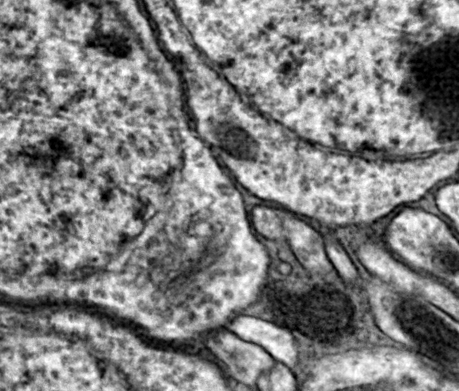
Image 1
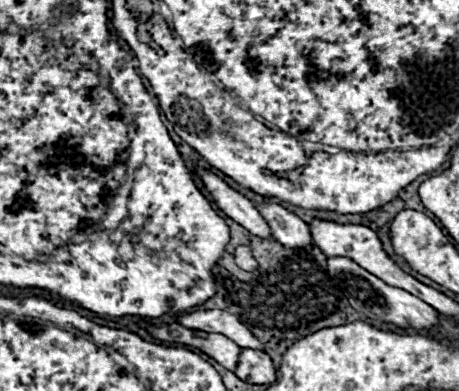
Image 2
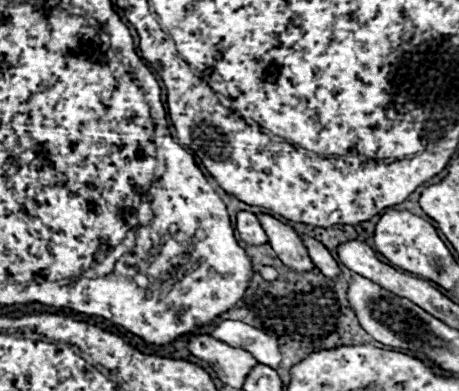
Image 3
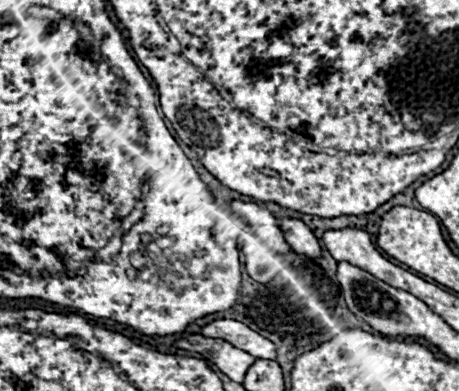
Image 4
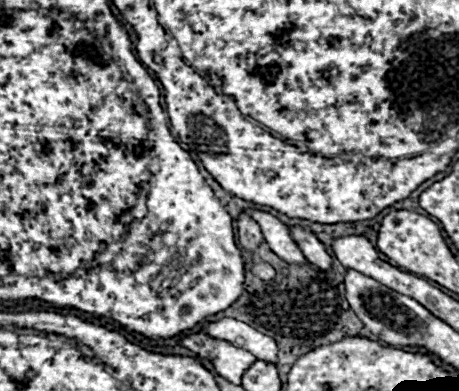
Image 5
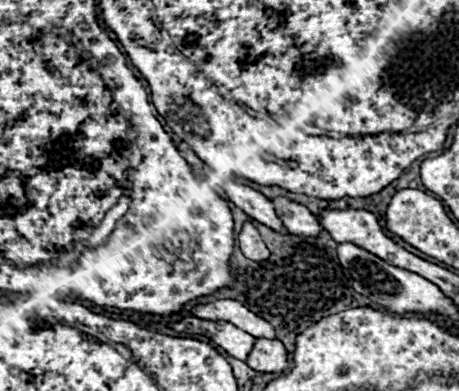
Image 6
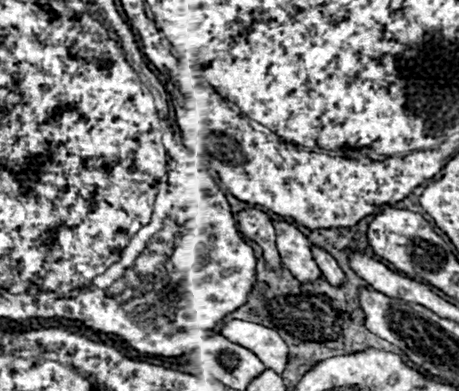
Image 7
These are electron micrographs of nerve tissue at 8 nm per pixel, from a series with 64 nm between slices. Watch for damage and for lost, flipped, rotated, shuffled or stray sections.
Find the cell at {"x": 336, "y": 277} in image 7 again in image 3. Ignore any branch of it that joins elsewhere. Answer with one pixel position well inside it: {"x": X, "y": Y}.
{"x": 324, "y": 261}

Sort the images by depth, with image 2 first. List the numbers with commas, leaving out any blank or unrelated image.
2, 6, 4, 5, 3, 1, 7

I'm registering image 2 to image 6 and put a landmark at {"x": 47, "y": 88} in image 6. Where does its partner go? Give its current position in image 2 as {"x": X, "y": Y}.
{"x": 57, "y": 89}

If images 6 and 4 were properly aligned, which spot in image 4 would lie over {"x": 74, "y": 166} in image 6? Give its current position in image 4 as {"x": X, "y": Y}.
{"x": 83, "y": 171}

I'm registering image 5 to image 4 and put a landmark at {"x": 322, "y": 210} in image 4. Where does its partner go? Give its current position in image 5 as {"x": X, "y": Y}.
{"x": 325, "y": 213}

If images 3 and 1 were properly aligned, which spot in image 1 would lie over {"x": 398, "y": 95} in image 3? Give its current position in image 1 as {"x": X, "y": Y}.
{"x": 416, "y": 92}

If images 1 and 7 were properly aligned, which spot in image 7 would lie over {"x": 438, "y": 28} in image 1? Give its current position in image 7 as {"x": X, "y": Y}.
{"x": 418, "y": 26}

